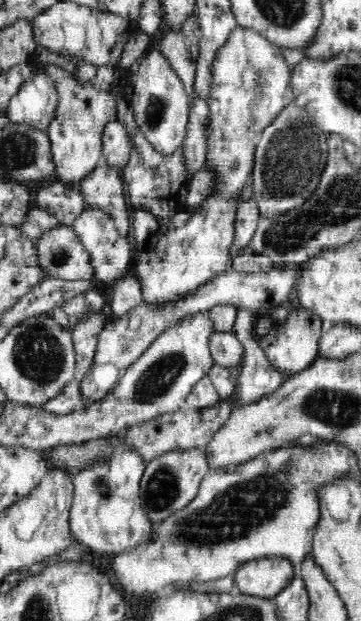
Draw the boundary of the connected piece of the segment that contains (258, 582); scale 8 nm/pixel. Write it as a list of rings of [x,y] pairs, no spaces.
[[[261,558],[241,564],[234,575],[236,592],[273,599],[296,575],[285,558]]]

